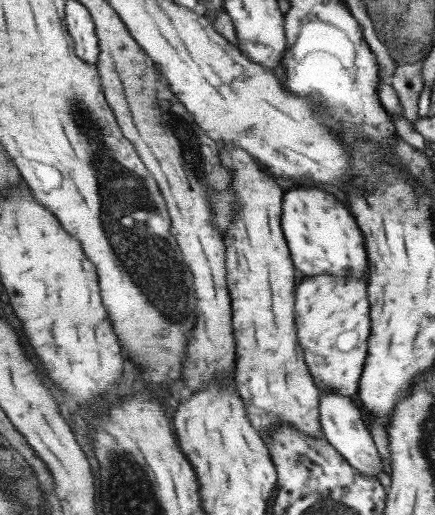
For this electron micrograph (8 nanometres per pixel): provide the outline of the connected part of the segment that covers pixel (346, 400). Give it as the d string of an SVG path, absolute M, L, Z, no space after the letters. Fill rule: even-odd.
M327 387L320 391L320 422L322 432L328 438L328 441L341 451L341 454L353 465L359 469L365 476L377 476L379 471L383 471L383 459L379 450L376 450L373 436L371 436L370 426L367 421L367 415L362 408L361 402L357 396L343 395L337 391L329 391Z

